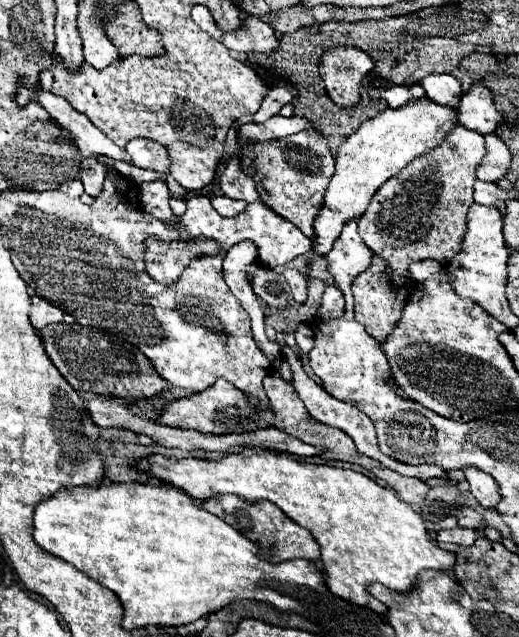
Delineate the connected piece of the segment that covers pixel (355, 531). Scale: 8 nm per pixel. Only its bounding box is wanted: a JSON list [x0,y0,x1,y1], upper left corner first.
[139,450,457,614]

